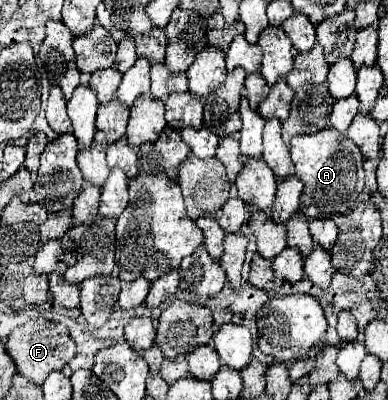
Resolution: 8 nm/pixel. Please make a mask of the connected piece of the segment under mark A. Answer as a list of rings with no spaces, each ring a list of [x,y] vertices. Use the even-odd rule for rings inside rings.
[[[329,127],[311,135],[297,135],[291,139],[291,159],[295,163],[295,175],[305,183],[299,207],[309,219],[331,219],[357,205],[357,197],[365,187],[363,155],[349,137]]]

